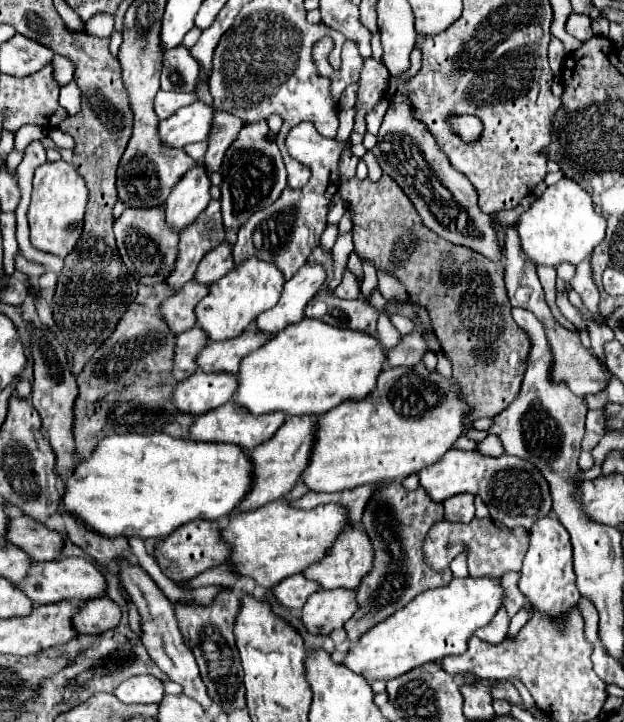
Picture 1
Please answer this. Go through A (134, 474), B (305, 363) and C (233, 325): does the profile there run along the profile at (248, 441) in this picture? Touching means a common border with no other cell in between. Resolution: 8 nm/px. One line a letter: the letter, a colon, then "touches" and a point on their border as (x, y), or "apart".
A: touches (219, 442)
B: touches (254, 414)
C: apart

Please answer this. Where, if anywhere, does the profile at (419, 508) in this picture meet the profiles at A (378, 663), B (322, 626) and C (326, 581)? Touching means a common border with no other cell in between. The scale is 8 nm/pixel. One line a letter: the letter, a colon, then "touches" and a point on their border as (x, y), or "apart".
A: touches (401, 609)
B: touches (354, 608)
C: touches (373, 554)

